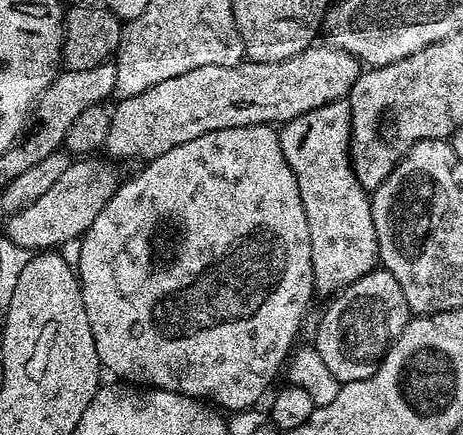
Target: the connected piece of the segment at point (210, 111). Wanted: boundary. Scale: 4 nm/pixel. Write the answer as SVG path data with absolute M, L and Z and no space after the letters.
M326 43L315 44L300 56L287 61L260 63L246 59L242 64L232 67L196 67L196 71L176 75L176 79L164 79L156 83L140 95L121 98L117 102L119 105L113 106L104 149L114 157L139 157L139 162L145 163L155 161L164 155L164 151L172 151L172 147L180 143L200 139L200 135L208 135L217 129L285 123L333 101L343 100L356 83L359 72L358 58Z

